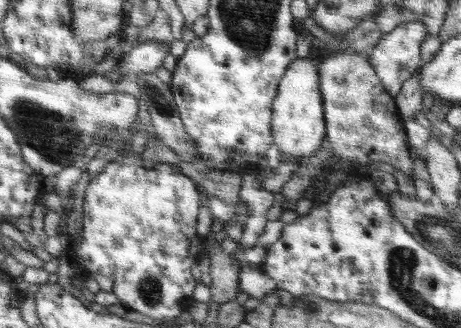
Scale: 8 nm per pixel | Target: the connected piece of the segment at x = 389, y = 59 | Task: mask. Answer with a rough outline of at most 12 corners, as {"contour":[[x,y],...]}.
{"contour":[[398,25],[368,50],[385,91],[396,97],[421,66],[427,26]]}

